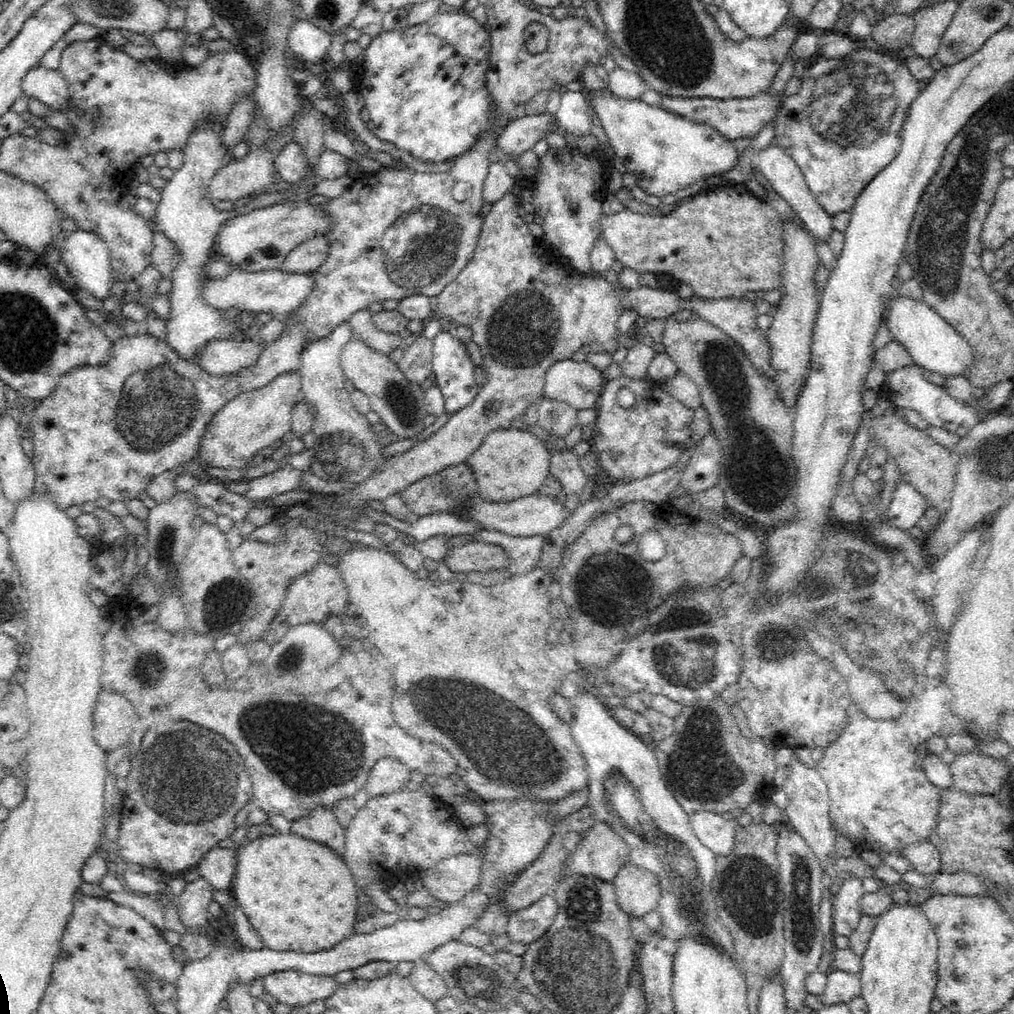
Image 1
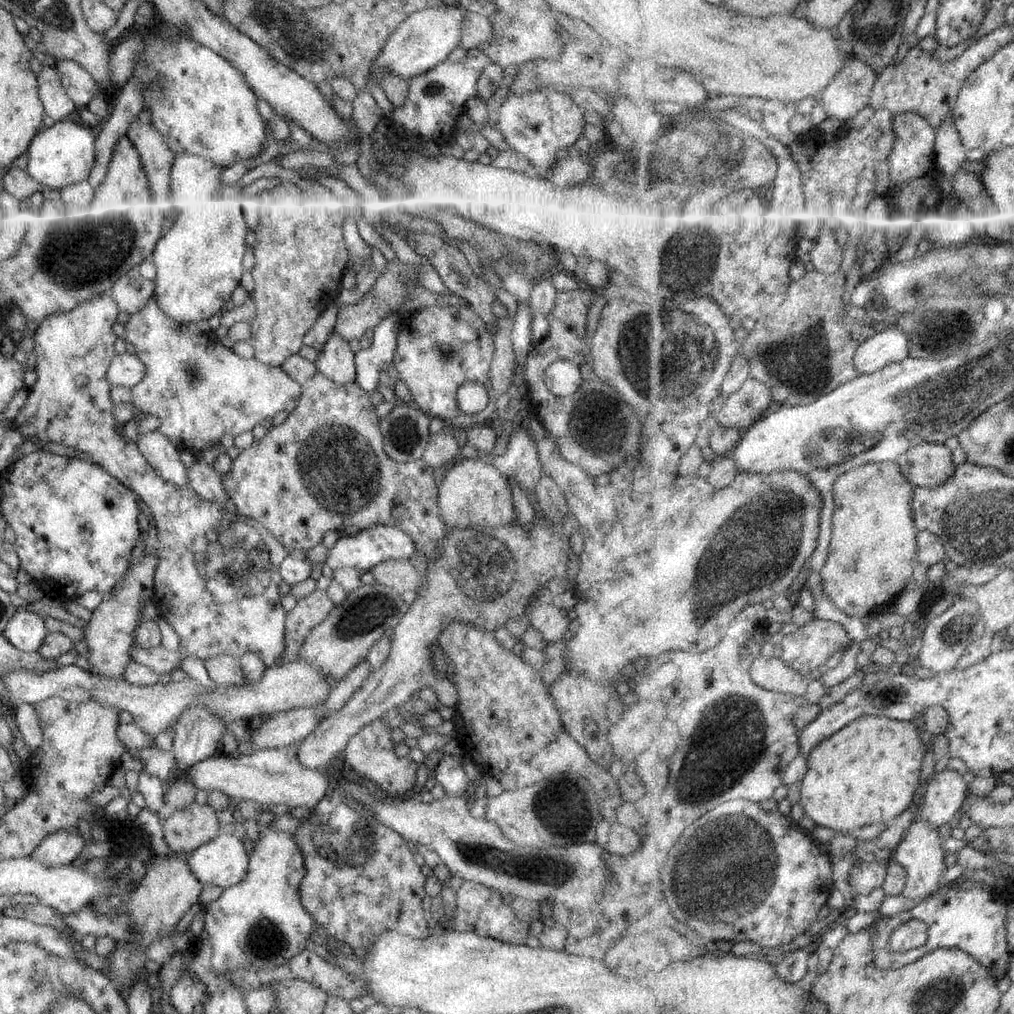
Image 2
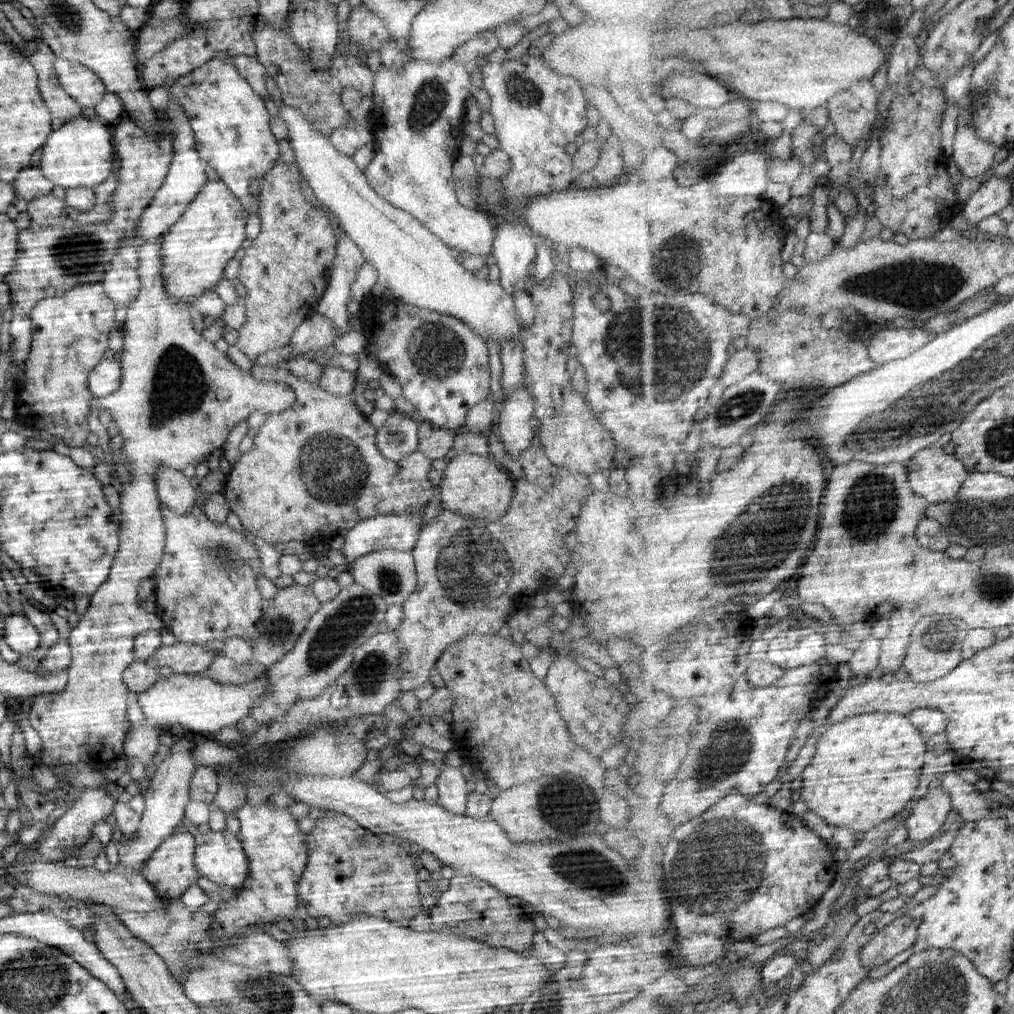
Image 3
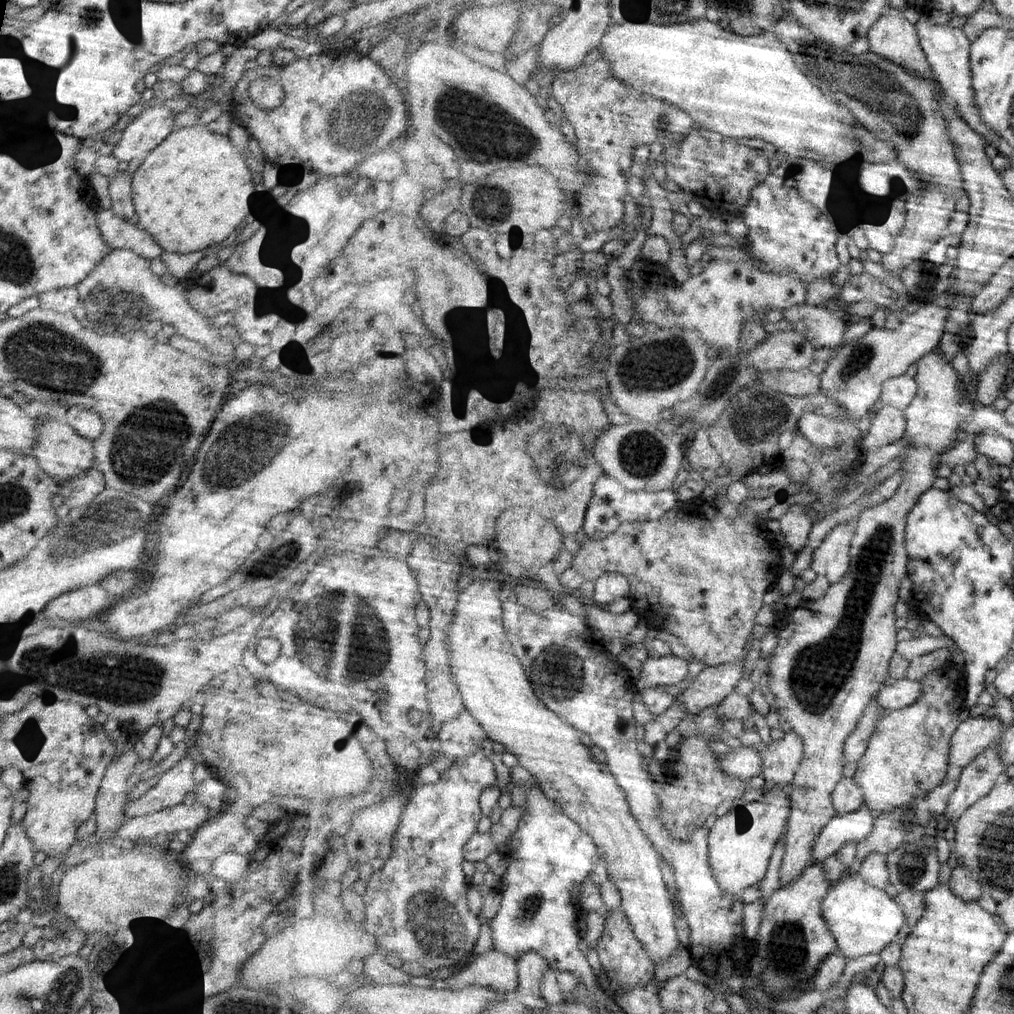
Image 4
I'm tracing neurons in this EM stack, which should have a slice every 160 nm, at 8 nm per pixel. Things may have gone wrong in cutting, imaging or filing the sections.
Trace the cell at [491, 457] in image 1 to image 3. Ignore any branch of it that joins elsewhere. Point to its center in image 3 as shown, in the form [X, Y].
[472, 486]

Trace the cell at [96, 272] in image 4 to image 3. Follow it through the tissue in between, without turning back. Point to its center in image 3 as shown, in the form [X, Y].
[935, 648]

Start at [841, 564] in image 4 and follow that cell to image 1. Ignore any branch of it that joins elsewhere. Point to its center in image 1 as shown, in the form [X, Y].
[518, 135]

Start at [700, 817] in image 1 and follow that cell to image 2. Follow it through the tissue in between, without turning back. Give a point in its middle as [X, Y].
[892, 346]

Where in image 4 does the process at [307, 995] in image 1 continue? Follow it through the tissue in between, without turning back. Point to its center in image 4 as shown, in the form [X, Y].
[141, 133]

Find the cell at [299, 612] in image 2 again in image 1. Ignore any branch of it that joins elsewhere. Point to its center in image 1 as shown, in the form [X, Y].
[360, 323]

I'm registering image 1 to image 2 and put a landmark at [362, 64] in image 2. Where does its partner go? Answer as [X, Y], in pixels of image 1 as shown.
[931, 307]

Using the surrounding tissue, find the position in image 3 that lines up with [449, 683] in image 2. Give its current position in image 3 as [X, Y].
[442, 683]

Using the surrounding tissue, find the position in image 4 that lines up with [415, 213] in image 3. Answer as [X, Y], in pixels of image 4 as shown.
[551, 812]

